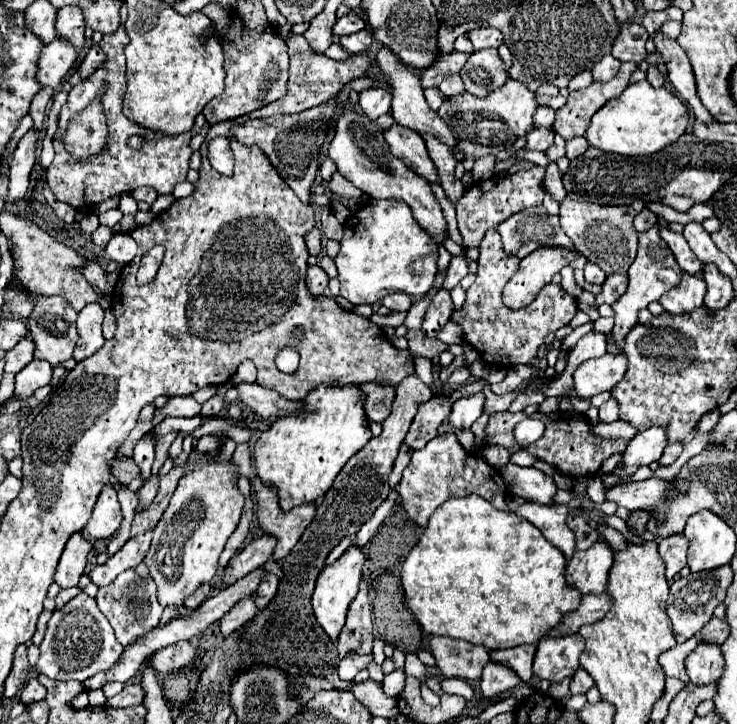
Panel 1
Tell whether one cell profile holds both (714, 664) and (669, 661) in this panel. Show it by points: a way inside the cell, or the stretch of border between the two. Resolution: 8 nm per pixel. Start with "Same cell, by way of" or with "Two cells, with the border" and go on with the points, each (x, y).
Two cells, with the border (690, 681), (690, 677), (685, 669), (684, 660), (696, 648), (698, 638)

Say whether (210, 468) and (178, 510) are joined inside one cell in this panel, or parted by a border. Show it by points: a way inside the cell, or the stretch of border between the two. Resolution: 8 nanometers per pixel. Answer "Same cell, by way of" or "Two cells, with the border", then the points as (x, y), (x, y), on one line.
Same cell, by way of (177, 505)

